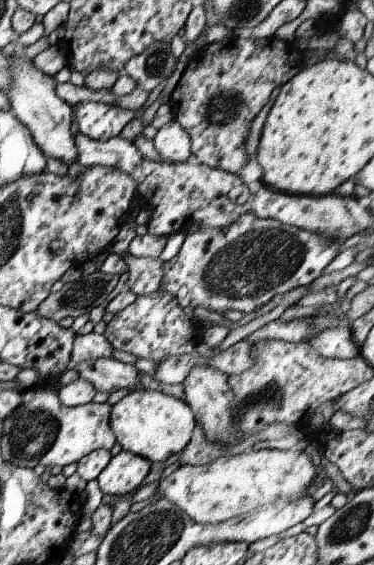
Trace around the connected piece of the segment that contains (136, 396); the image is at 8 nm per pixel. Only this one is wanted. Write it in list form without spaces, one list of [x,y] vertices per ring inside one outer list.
[[[141,388],[111,405],[111,430],[123,451],[142,456],[153,466],[165,462],[169,456],[183,450],[195,432],[193,410],[184,401],[165,394],[161,389],[153,391]]]

